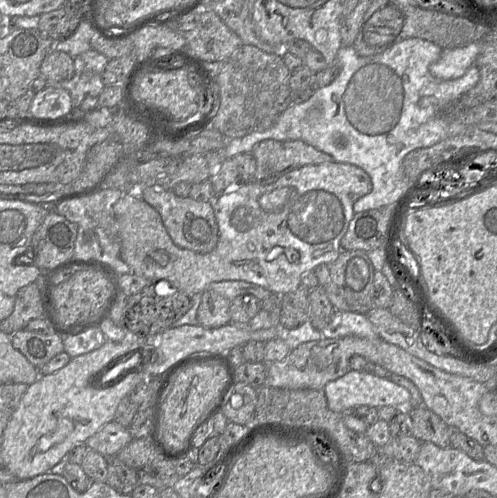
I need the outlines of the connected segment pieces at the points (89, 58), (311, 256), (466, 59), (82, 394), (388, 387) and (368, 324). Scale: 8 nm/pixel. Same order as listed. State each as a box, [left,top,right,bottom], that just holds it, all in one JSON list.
[[46,49,108,107],[113,162,372,296],[430,41,481,80],[1,333,148,480],[323,369,413,413],[321,310,380,338]]

